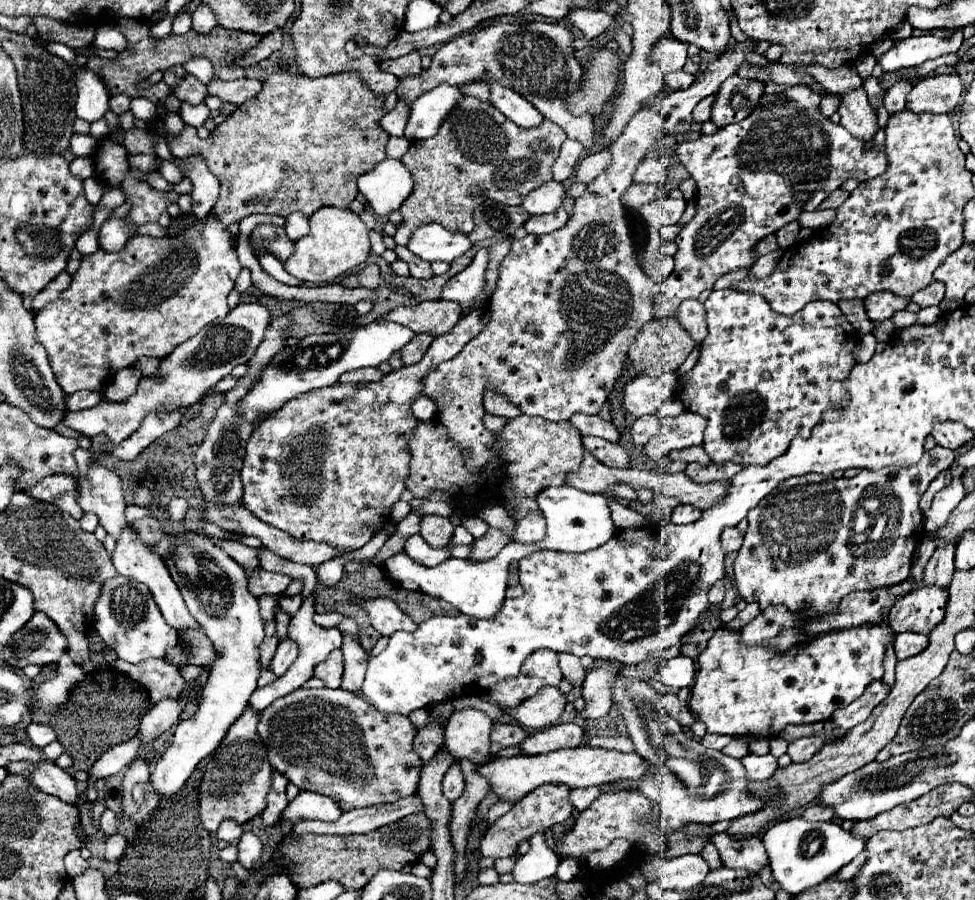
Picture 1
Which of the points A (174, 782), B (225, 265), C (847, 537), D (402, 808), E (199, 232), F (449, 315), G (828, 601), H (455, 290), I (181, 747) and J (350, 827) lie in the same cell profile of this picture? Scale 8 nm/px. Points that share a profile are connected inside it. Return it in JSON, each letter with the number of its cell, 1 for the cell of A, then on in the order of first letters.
{"A":1,"B":2,"C":3,"D":4,"E":2,"F":5,"G":3,"H":6,"I":1,"J":4}

